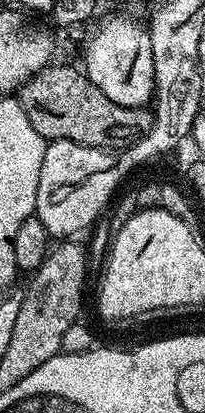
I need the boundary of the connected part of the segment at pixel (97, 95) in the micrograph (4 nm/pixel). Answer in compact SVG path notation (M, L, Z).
M50 64L20 86L17 97L21 108L25 108L25 116L29 116L29 124L37 128L44 140L64 138L82 146L126 147L127 129L134 124L136 111L113 104L113 100L109 100L97 84L90 82L78 65L75 66Z

